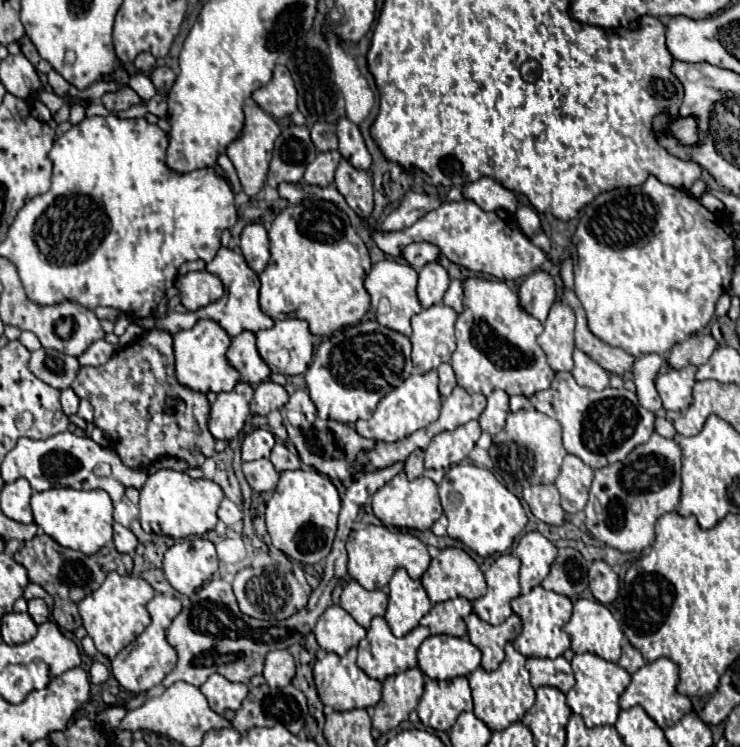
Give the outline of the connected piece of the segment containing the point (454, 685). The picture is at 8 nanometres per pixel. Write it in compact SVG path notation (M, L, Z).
M426 677L424 695L416 713L426 727L450 731L462 711L473 711L473 700L467 677L434 681Z

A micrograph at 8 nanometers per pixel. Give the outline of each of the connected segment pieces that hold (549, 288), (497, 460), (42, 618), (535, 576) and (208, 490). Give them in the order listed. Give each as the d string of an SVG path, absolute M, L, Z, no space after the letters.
M536 271L520 283L518 297L520 297L520 307L526 313L536 317L538 321L544 321L548 317L552 303L556 301L554 279L546 271Z
M522 409L510 413L504 429L492 437L490 459L494 463L494 471L502 477L510 475L520 485L548 485L560 473L562 459L566 457L566 449L560 441L560 423L552 421L552 417L536 411Z
M30 599L28 601L28 613L30 613L30 617L34 619L36 625L42 625L50 619L50 609L44 603L44 599Z
M538 531L522 535L516 545L514 555L522 561L520 567L520 587L522 593L528 593L532 587L540 585L548 575L552 561L556 559L556 547Z
M162 469L148 477L144 487L140 489L140 523L156 535L166 535L172 539L182 539L190 535L202 535L212 531L218 523L218 507L224 499L224 491L220 485L208 479L192 479L186 473Z

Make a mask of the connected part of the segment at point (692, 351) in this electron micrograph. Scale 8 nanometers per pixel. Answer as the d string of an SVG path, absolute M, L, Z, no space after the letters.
M706 333L706 335L692 335L686 341L674 345L666 357L666 365L668 369L682 369L686 365L704 365L704 361L708 361L708 357L712 355L712 351L718 347L716 339Z

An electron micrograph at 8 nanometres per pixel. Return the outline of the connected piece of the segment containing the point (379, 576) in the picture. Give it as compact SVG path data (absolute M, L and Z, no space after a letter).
M366 525L350 533L346 541L348 573L364 589L384 589L398 567L404 567L412 579L420 579L430 565L426 545L408 531L390 531L384 525Z

